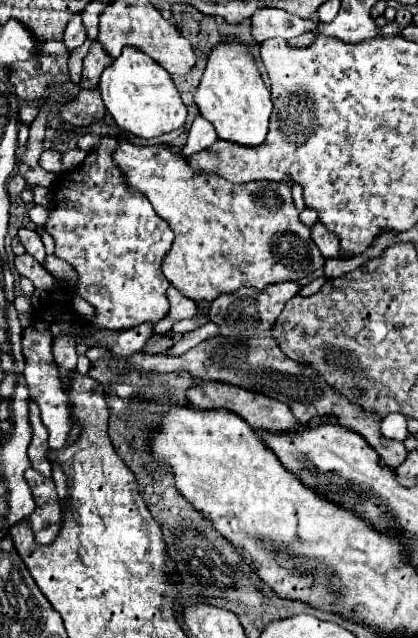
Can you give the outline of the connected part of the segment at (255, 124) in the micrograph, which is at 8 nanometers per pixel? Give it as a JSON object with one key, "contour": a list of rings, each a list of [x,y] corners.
{"contour":[[[223,41],[211,51],[199,89],[195,91],[195,103],[201,111],[201,117],[215,127],[219,139],[243,147],[257,147],[265,141],[273,103],[269,89],[261,81],[261,73],[243,43]]]}

